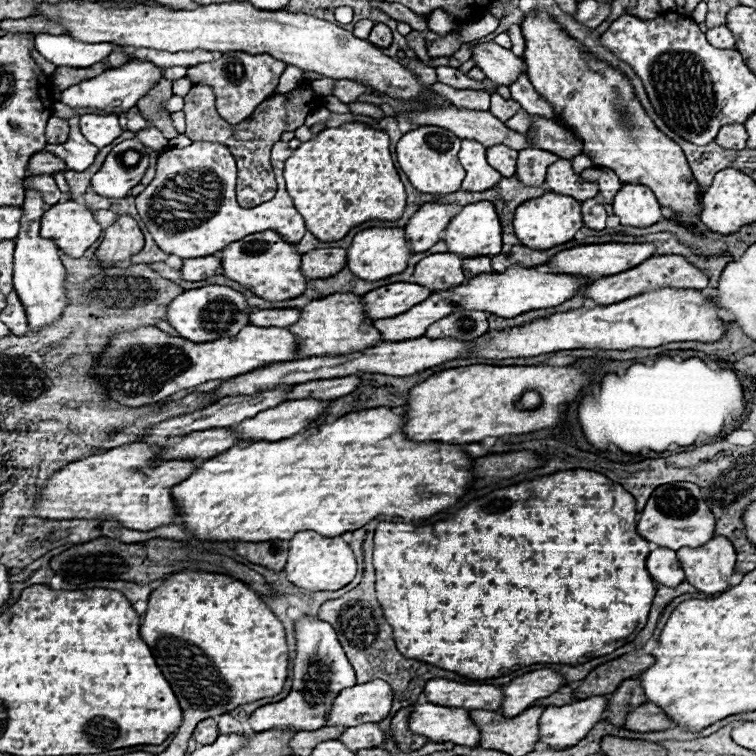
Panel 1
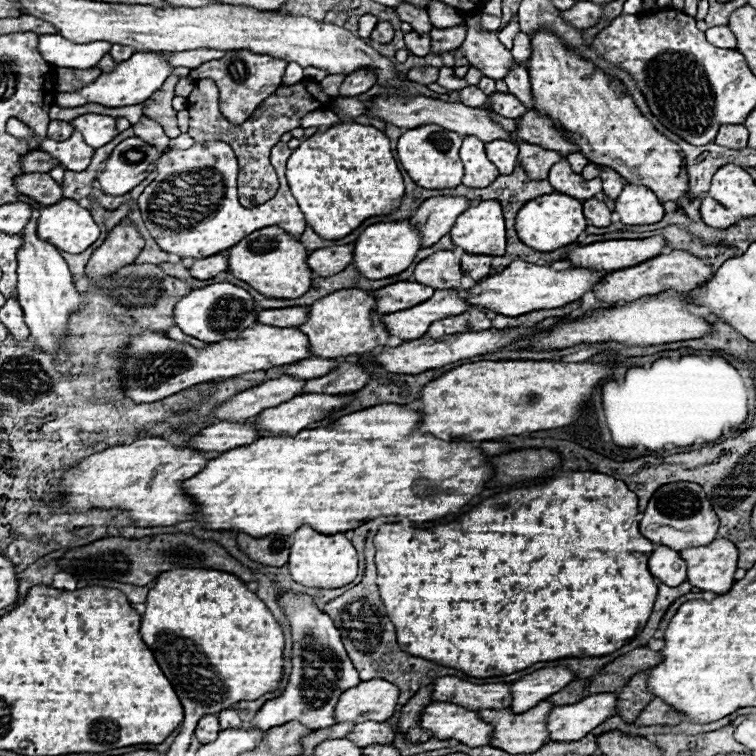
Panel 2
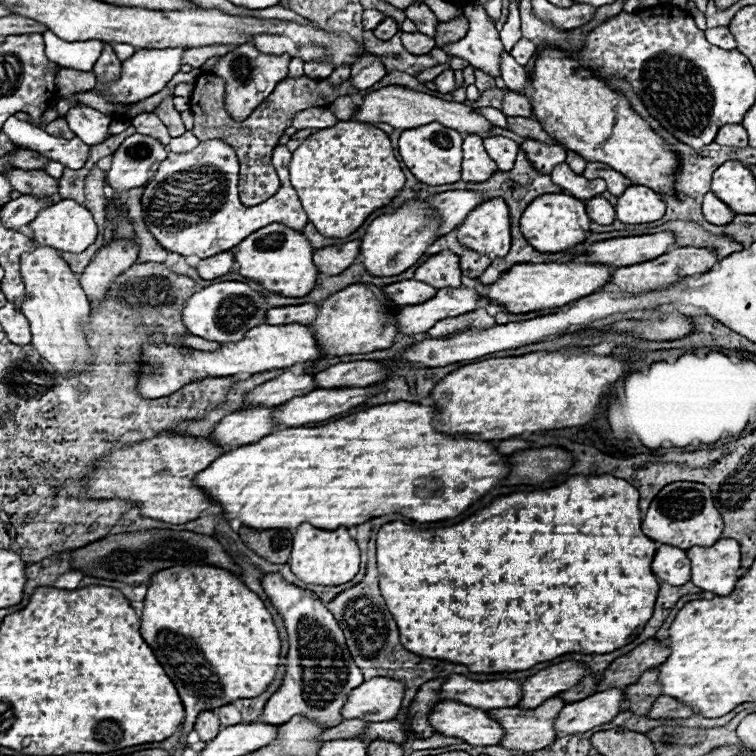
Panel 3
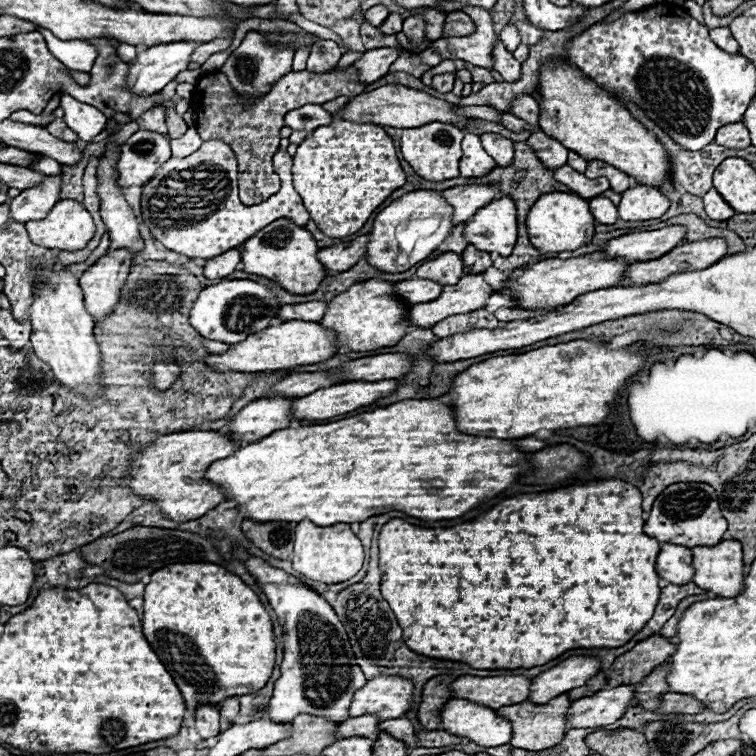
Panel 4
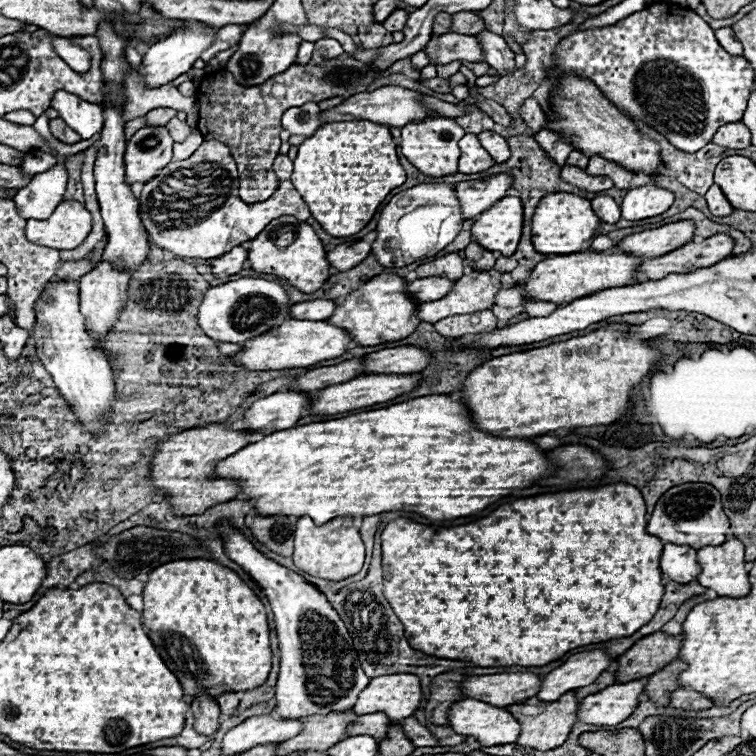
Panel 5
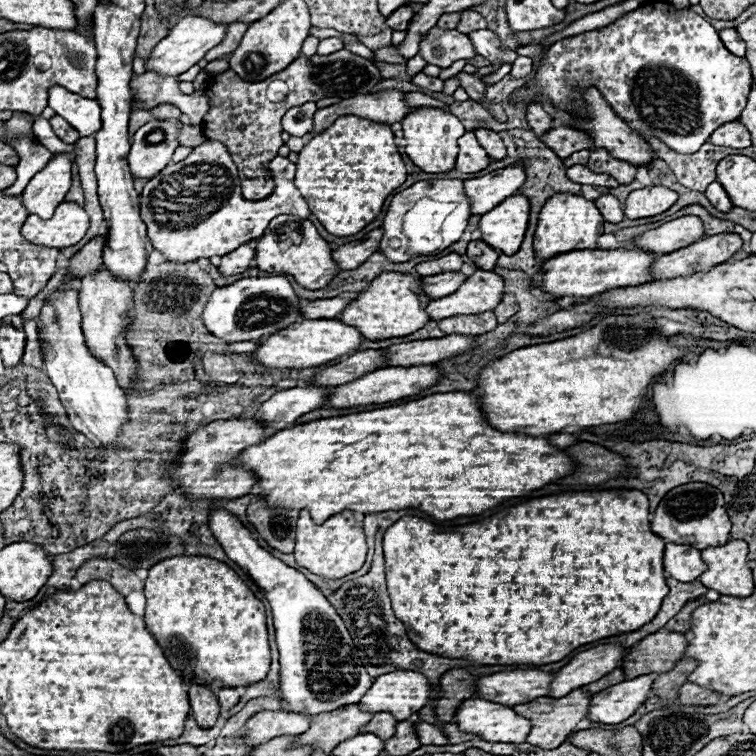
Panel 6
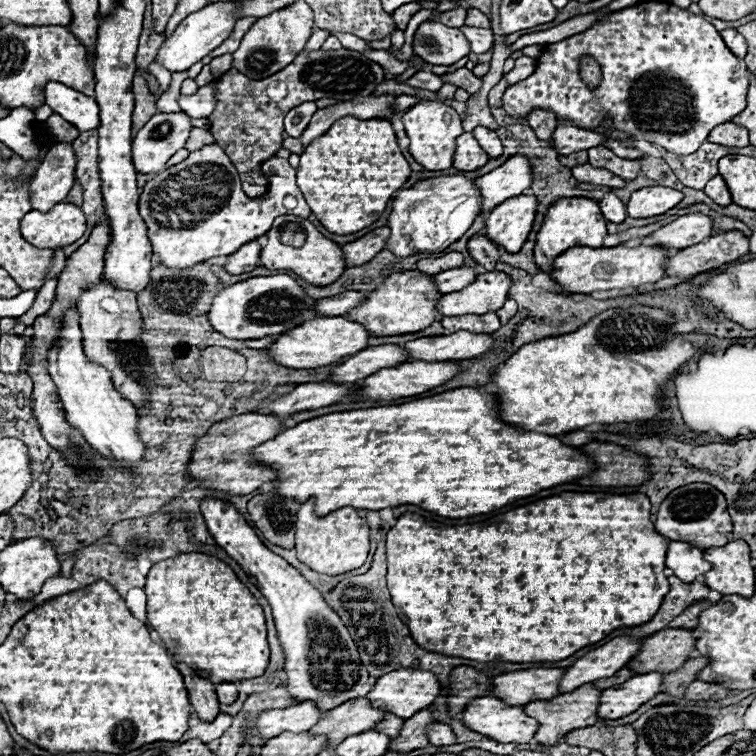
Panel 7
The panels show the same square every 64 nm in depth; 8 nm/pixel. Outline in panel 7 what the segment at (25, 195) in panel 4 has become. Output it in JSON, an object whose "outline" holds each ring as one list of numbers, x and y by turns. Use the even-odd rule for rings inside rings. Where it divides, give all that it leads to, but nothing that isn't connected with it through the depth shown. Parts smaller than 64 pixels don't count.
{"outline":[[58,142,48,150,30,184,32,208,46,212,52,204,58,204,68,196,74,184,76,162,76,152,70,142]]}

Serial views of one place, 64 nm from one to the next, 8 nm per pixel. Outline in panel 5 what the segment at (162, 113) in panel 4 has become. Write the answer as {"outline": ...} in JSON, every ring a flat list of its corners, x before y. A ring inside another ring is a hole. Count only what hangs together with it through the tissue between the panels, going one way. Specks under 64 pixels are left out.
{"outline":[[158,108,146,114,146,124,168,124,172,118,176,118,176,110,166,110,166,108]]}

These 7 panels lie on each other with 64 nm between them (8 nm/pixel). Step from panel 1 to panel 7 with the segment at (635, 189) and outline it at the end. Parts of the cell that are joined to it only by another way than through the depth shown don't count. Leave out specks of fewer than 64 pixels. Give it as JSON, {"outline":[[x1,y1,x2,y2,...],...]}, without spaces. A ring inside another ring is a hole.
{"outline":[[646,186,632,192,630,202,626,204,626,212,630,218,650,218,668,212,674,208,684,194,680,190,668,186]]}

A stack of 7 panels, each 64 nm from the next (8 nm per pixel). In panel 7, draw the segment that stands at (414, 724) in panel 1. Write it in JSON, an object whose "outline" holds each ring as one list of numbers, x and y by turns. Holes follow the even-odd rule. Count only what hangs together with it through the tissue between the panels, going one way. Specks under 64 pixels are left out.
{"outline":[[494,696,472,700,460,718,470,730,500,742,528,744,540,728,536,720,524,714,522,706,508,706]]}

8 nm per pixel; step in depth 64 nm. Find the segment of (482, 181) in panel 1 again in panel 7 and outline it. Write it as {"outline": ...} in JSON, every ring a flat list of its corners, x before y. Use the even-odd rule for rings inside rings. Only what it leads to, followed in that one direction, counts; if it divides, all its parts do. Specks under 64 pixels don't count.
{"outline":[[464,132,456,138,456,150,452,156,454,168,458,168,462,172,472,172,472,170,482,168,488,160,490,160,490,156,478,146,472,132]]}

